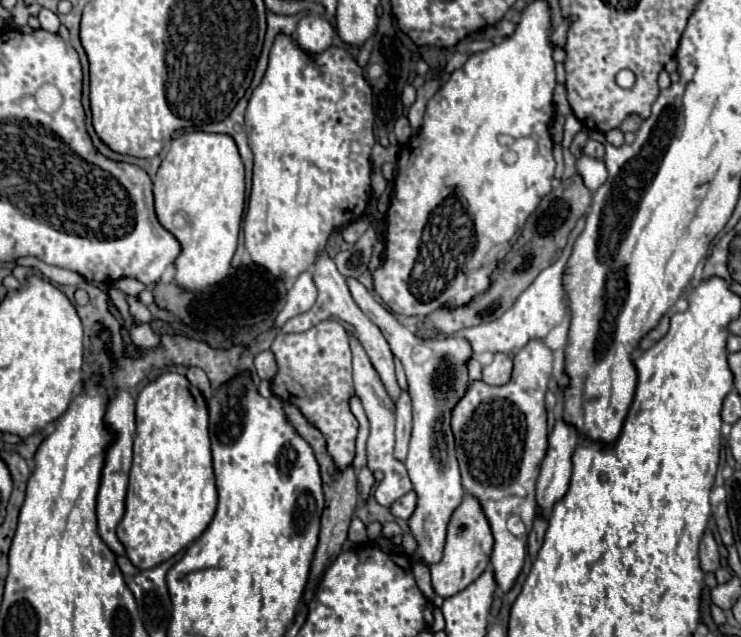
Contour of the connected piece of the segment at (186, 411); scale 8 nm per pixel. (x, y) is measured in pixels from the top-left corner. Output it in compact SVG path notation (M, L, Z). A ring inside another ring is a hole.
M166 372L144 386L136 400L134 462L126 494L126 512L120 520L120 526L116 528L116 536L120 538L130 562L134 566L140 566L144 562L144 570L148 570L192 544L212 522L216 504L218 496L212 472L208 408L204 404L196 404L196 387L190 384L186 376Z

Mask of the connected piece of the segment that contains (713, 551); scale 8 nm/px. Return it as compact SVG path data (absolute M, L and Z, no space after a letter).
M706 532L700 544L700 568L702 572L714 572L720 566L720 554L718 544L712 536L712 532Z

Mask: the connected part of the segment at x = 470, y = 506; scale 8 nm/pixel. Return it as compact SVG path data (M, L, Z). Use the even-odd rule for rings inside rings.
M466 496L450 518L444 558L438 564L429 565L434 592L442 598L450 598L450 596L458 594L460 590L464 590L468 584L472 584L486 570L490 552L492 552L492 544L494 544L492 532L484 518L480 502L474 496Z

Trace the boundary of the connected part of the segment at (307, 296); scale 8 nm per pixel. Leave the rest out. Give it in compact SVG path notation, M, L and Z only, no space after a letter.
M302 272L296 278L296 282L290 286L286 294L286 304L282 306L280 314L276 314L274 318L274 328L282 328L286 320L308 312L314 302L316 302L316 286L312 282L312 274Z

